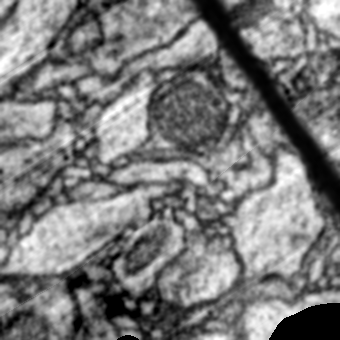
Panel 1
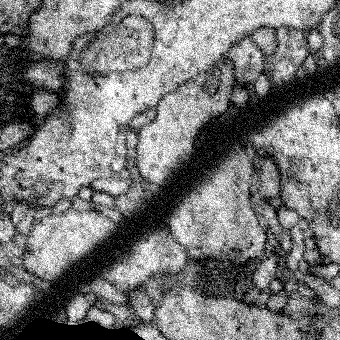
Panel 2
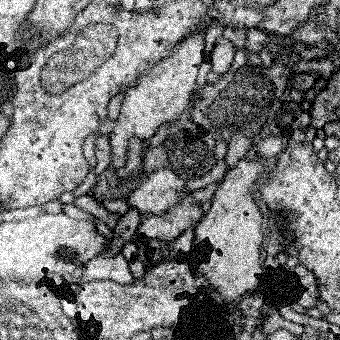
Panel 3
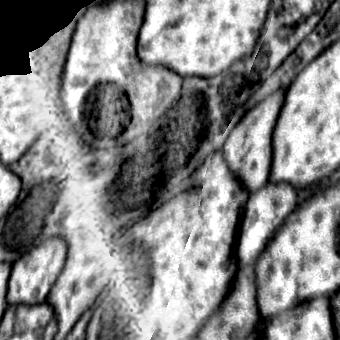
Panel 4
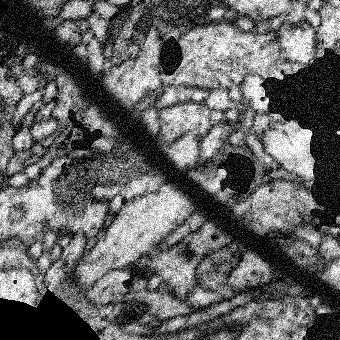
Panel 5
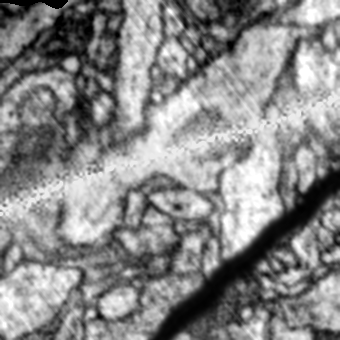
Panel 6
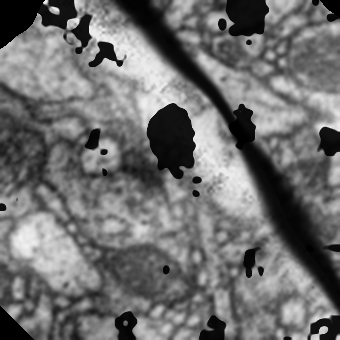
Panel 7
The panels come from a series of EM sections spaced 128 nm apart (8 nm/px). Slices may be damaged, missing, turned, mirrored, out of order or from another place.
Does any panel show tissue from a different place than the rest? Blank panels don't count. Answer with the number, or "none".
4

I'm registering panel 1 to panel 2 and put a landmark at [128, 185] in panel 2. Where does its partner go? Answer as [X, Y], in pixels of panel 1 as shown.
[102, 160]

